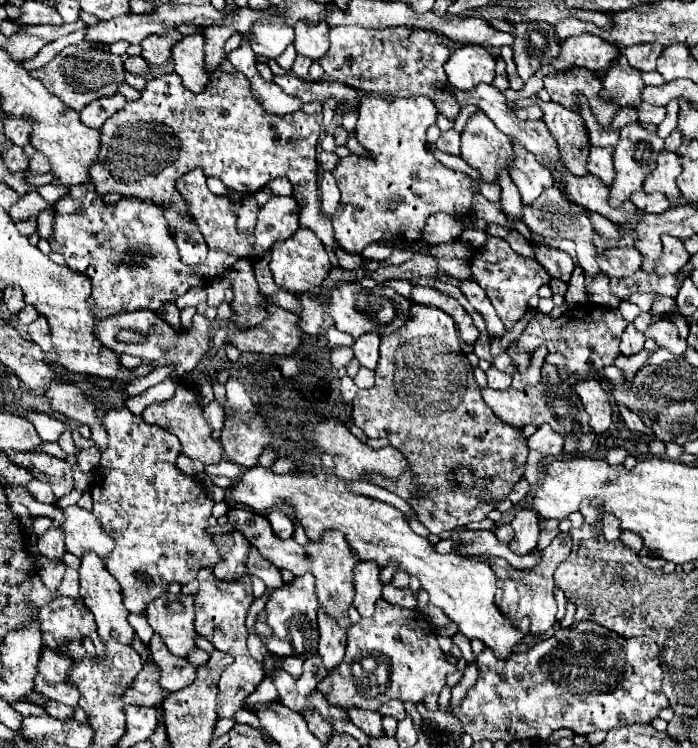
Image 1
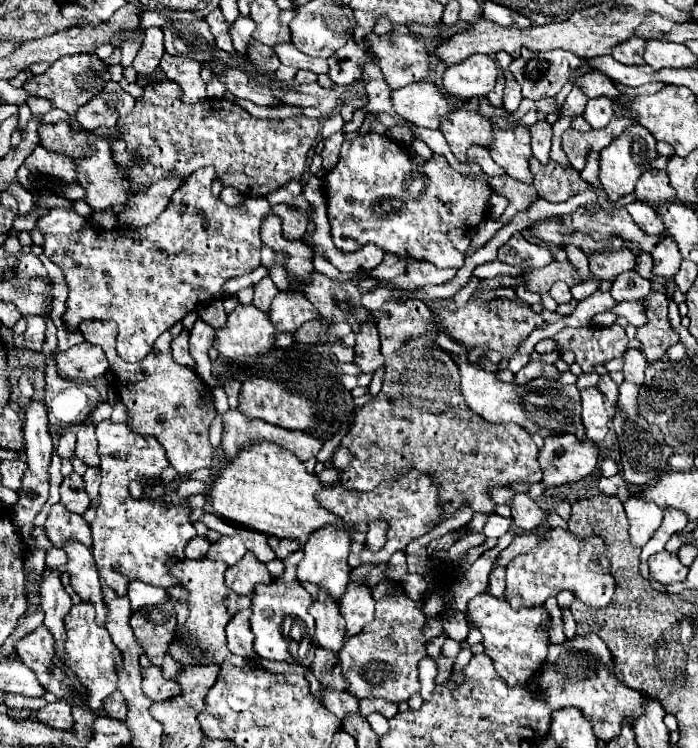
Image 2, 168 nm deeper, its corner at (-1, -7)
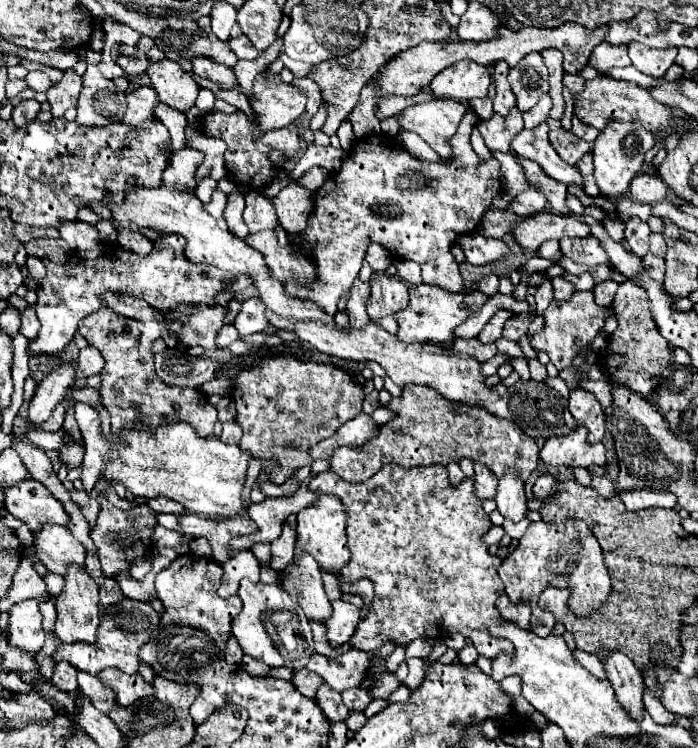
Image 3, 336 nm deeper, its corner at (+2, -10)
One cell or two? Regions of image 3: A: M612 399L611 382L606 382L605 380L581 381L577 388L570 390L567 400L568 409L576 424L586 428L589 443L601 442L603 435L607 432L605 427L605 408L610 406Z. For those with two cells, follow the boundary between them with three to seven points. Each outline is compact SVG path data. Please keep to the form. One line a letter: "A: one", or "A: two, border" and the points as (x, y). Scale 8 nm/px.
A: two, border (577, 388), (587, 389), (604, 408)

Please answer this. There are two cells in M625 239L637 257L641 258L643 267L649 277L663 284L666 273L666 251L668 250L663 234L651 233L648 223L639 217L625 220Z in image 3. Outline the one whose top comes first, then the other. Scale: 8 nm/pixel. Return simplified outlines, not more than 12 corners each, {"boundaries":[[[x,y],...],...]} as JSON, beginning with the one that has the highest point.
{"boundaries":[[[639,217],[625,220],[625,239],[644,258],[651,230]],[[651,233],[641,258],[649,277],[663,284],[666,251],[663,234]]]}

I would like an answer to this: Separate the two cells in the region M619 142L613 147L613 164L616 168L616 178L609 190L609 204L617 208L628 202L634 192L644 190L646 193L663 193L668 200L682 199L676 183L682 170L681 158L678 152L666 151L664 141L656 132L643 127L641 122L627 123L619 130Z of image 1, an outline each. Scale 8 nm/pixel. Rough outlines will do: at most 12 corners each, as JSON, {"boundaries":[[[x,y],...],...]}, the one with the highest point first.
{"boundaries":[[[641,122],[627,123],[613,147],[617,208],[643,190],[665,144]],[[662,150],[645,177],[646,193],[682,199],[676,183],[682,170],[678,152]]]}

